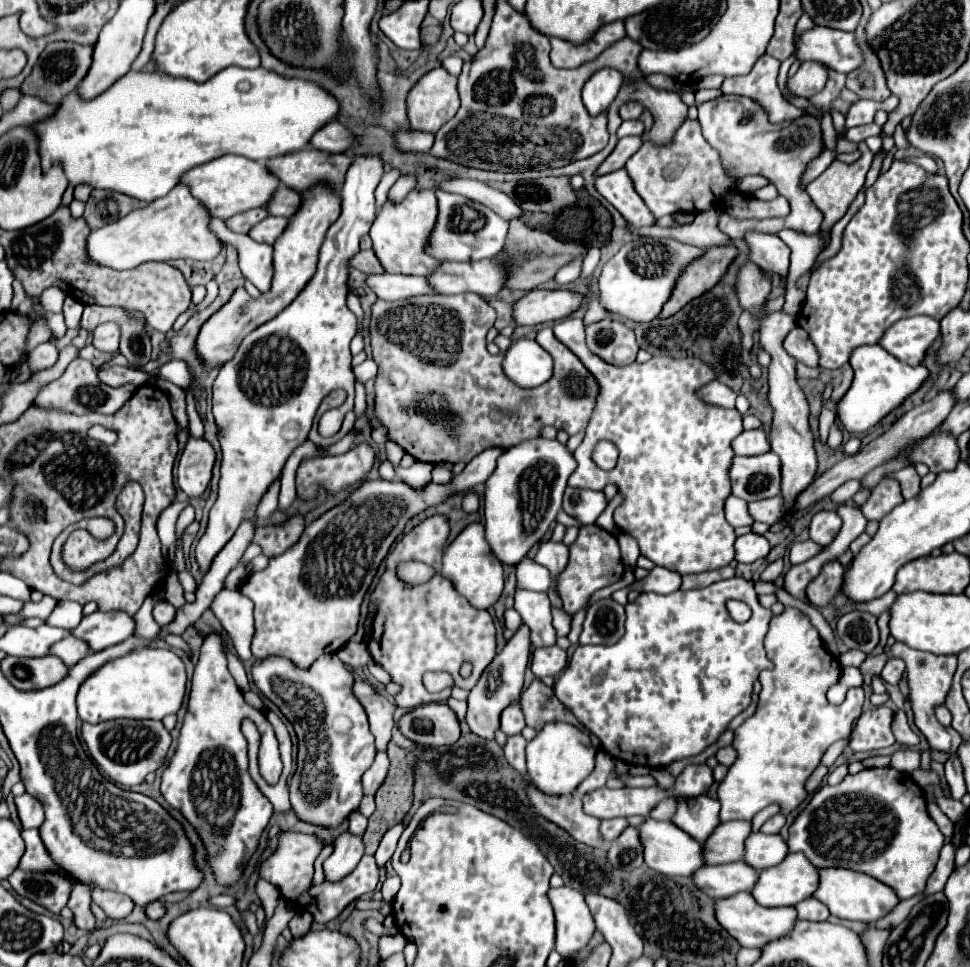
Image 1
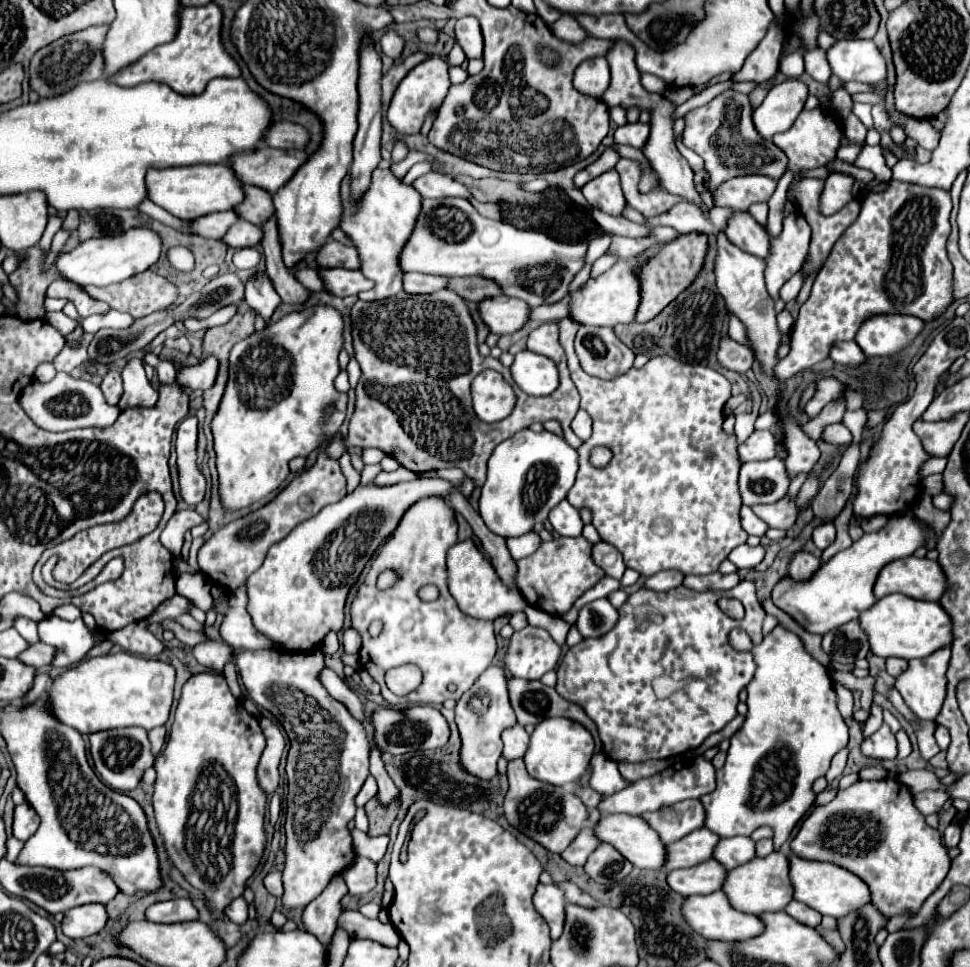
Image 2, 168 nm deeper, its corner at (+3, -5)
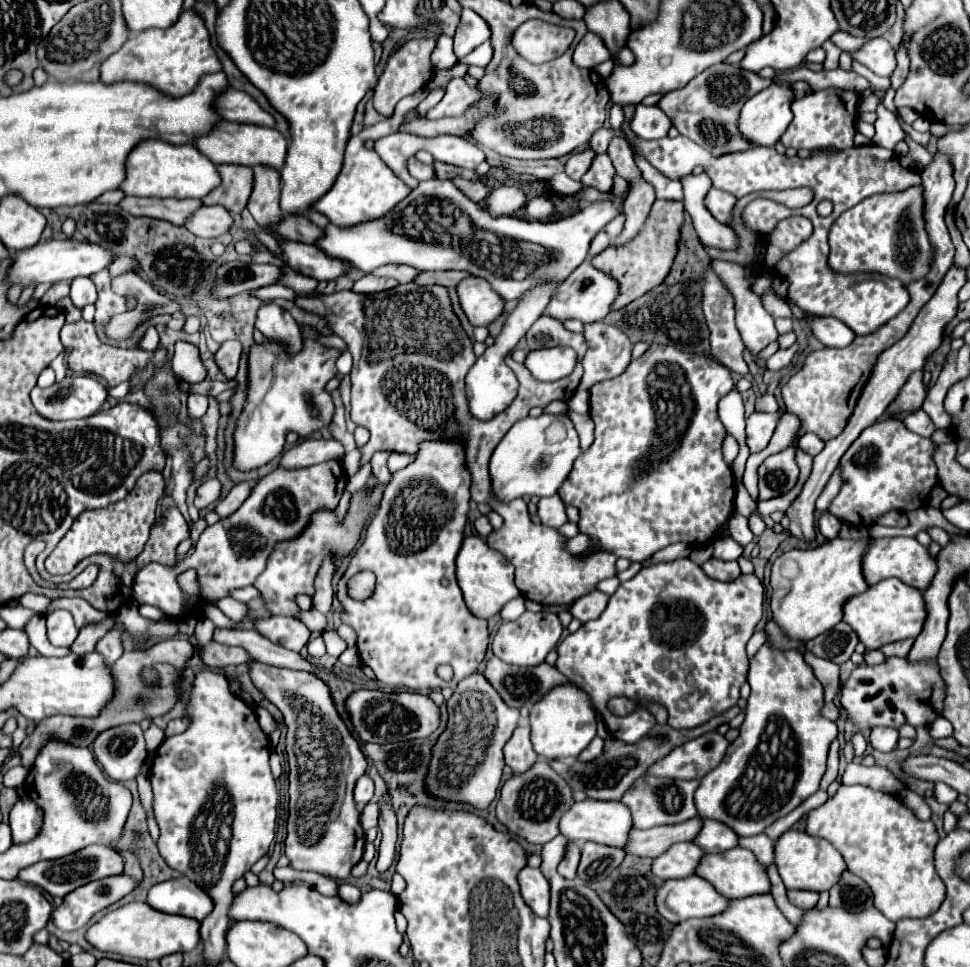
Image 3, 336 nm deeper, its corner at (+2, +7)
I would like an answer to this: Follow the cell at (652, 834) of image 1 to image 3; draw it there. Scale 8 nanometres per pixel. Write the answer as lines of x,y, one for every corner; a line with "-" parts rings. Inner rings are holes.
591,799
575,801
571,809
561,817
559,831
563,837
567,837
567,841
577,841
577,843
593,841
611,847
623,847
631,831
631,813
627,805
623,805
621,801
591,801

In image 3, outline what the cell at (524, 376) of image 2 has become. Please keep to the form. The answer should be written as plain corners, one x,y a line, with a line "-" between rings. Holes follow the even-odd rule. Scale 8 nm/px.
571,347
539,349
527,355
525,365
539,381
559,381
575,369
577,353

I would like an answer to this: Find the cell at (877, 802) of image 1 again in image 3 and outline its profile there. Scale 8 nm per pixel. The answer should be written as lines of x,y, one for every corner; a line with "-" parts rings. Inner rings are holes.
841,785
837,795
807,815
807,833
827,839
875,895
875,907
891,921
929,917
945,897
933,851
939,835
931,821
919,821
895,795
865,785

